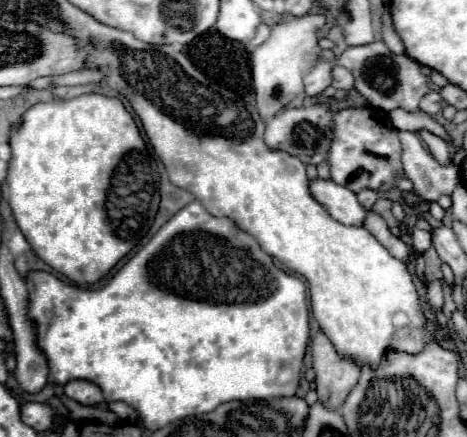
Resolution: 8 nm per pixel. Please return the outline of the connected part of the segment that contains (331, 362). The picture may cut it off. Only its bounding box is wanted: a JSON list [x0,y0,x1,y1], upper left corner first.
[311,331,361,409]

